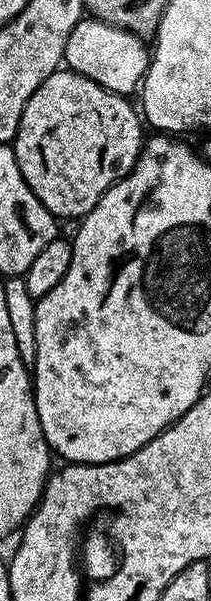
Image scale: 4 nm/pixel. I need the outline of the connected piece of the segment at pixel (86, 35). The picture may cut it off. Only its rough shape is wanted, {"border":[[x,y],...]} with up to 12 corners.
{"border":[[83,16],[64,62],[117,94],[141,87],[152,57],[137,34]]}

